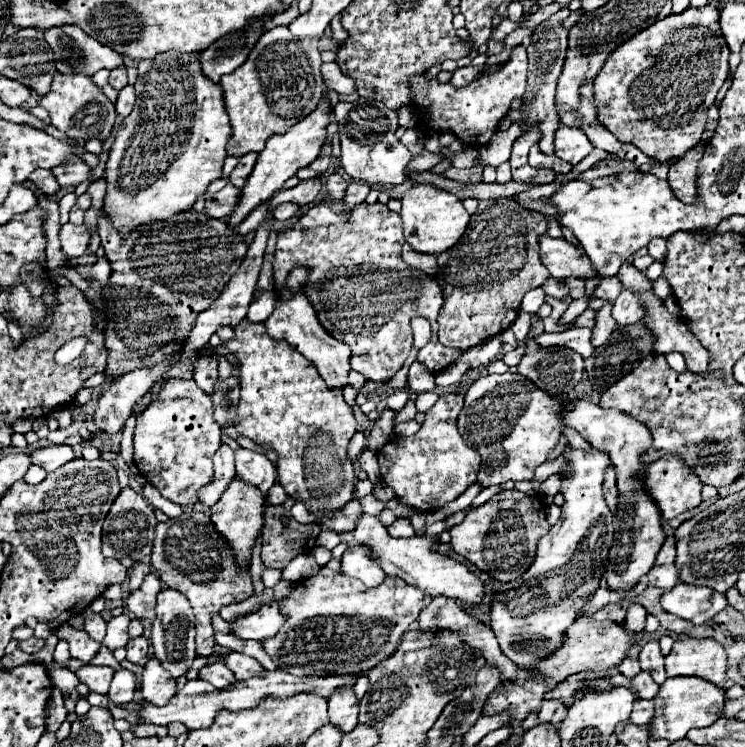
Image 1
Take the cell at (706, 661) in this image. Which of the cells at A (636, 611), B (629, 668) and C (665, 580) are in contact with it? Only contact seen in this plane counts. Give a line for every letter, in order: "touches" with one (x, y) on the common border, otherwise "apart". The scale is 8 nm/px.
A: apart
B: apart
C: apart

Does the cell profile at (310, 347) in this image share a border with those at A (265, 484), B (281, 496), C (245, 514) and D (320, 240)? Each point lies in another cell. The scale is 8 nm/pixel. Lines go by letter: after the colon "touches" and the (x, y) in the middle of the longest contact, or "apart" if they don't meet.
A: apart
B: apart
C: apart
D: touches (316, 311)

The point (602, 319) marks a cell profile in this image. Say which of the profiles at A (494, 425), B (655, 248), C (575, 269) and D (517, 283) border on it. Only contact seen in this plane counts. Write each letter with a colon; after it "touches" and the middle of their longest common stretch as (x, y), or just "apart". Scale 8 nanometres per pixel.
A: apart
B: apart
C: apart
D: apart

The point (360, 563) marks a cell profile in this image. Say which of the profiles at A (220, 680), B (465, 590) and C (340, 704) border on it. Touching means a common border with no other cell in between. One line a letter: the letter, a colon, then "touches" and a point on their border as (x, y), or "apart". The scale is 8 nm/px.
A: apart
B: touches (373, 557)
C: apart

